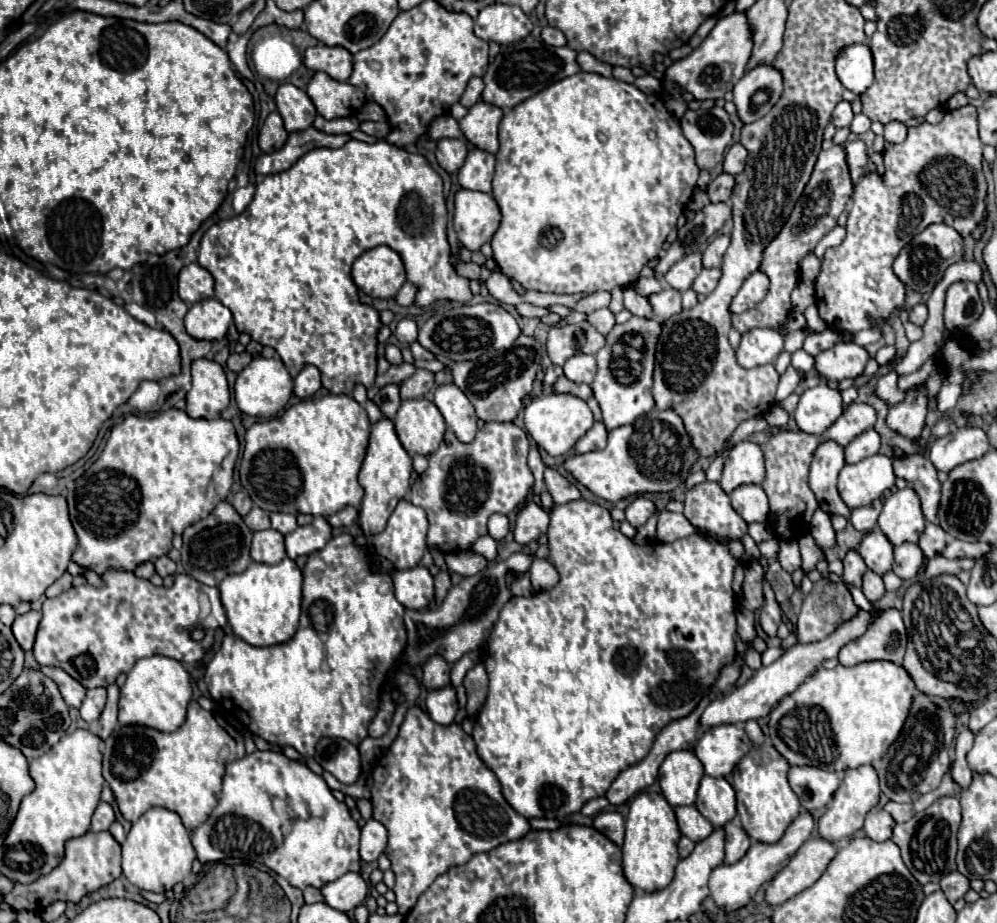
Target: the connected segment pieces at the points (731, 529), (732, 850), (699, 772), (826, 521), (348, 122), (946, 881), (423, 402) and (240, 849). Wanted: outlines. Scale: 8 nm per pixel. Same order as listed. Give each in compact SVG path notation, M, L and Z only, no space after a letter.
M704 480L702 484L686 490L684 516L694 528L708 530L710 534L740 540L748 534L744 518L736 514L730 504L730 496L718 482Z
M732 820L724 826L724 842L726 842L726 864L734 864L734 860L740 860L746 850L750 848L750 836L744 832L738 820Z
M676 750L660 766L660 788L672 806L688 806L696 802L698 786L704 776L702 762L692 750Z
M820 508L814 512L812 524L810 524L810 534L814 536L816 544L818 544L822 550L826 550L826 548L830 548L830 546L836 544L836 540L834 540L836 532L834 532L834 528L832 528L832 524L830 524L830 514L828 514L828 512L824 512L824 510L820 510Z
M316 116L314 120L314 128L326 132L326 134L350 134L352 130L358 130L360 122L358 118L334 118L334 120L326 120L322 116Z
M956 870L956 872L946 874L946 876L940 880L940 888L942 888L942 892L946 894L948 902L954 904L958 898L962 898L962 896L968 892L970 880Z
M426 398L402 400L394 424L398 438L410 456L428 456L436 452L446 432L446 422L440 410Z
M256 750L226 766L224 786L218 806L212 810L208 820L192 830L192 844L202 864L224 862L224 864L264 864L278 872L292 886L304 890L306 886L320 888L322 884L334 882L346 872L360 870L360 828L352 820L344 802L338 802L324 778L314 774L306 764L294 762L284 754Z

